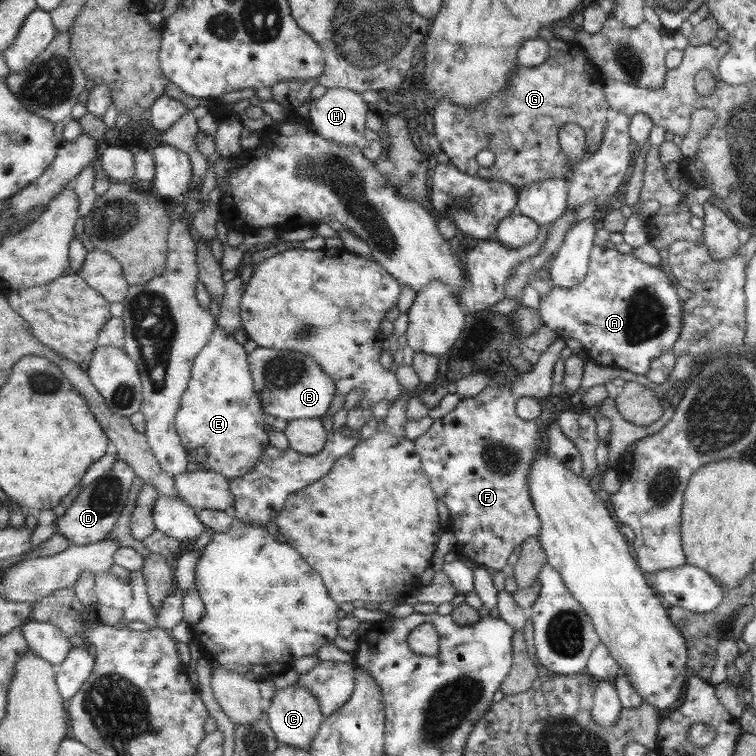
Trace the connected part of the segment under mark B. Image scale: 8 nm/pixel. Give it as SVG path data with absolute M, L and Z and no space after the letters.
M256 347L248 354L252 377L257 396L261 398L261 404L265 412L277 418L292 421L295 419L321 418L330 412L333 400L337 395L335 381L321 368L320 364L308 354L297 352L296 350L277 350L276 348Z

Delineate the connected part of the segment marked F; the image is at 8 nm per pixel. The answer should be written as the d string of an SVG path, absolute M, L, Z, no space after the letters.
M557 336L537 362L532 364L530 371L517 373L514 380L503 382L503 387L491 385L474 398L462 399L457 409L443 418L435 419L427 432L414 440L433 490L449 510L447 528L458 539L455 552L460 557L471 557L478 566L500 571L507 563L508 556L512 555L513 548L523 544L527 538L536 538L540 534L540 519L528 492L528 470L539 451L541 428L537 428L533 419L525 420L525 416L517 412L517 404L521 404L521 397L531 397L539 403L550 394L552 367L559 359L559 351L565 347L564 339Z

